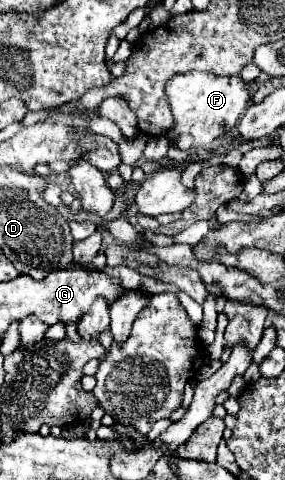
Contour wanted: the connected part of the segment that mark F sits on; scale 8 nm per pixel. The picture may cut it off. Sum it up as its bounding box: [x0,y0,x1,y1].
[166,71,250,145]

